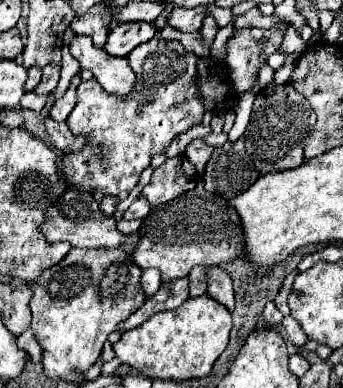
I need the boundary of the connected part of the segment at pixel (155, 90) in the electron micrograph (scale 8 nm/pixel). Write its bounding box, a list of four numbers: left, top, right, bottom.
[62,36,204,204]

